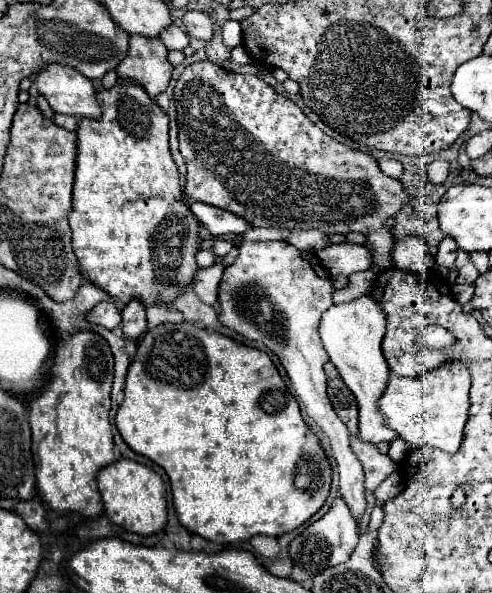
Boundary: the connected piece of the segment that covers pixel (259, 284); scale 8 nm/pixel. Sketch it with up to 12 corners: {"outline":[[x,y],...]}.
{"outline":[[244,242],[220,322],[278,356],[360,520],[364,470],[328,400],[332,278],[312,250]]}

